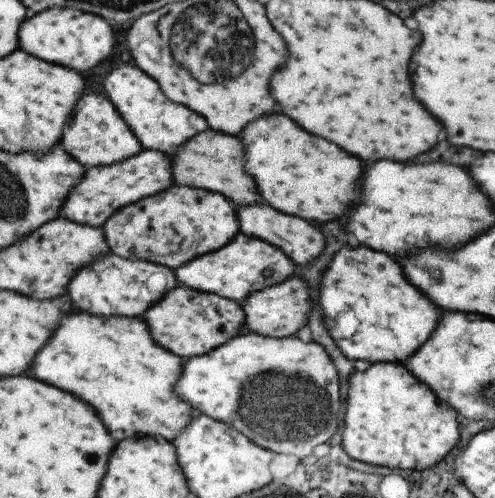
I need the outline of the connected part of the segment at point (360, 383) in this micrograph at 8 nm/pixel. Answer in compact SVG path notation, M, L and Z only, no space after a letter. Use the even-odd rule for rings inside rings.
M380 362L353 374L342 434L342 447L350 458L370 465L420 471L436 466L458 444L460 421L456 426L456 412L448 404L442 410L436 394L412 378L406 366Z

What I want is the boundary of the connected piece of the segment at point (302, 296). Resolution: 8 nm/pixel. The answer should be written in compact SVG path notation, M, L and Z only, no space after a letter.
M298 275L280 284L252 292L246 300L240 302L244 312L244 331L276 339L293 336L308 322L314 304L312 297L306 280L302 277L298 278Z

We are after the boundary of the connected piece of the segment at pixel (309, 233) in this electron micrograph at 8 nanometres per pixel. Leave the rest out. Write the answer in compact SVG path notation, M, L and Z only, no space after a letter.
M258 202L249 206L236 206L236 218L240 224L240 233L254 238L260 238L276 248L282 248L284 252L288 252L288 256L292 256L292 260L298 266L308 266L310 262L314 262L322 250L324 250L324 234L320 232L318 226L308 224L302 218L290 216L271 208L267 203Z

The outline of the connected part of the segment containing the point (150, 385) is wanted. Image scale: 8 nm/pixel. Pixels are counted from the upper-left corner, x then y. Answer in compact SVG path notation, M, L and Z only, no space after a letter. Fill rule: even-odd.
M76 312L62 322L56 336L40 350L28 374L92 404L116 442L138 434L162 436L171 442L196 414L174 392L184 362L154 340L149 324L140 317L108 317L104 322L100 316Z

